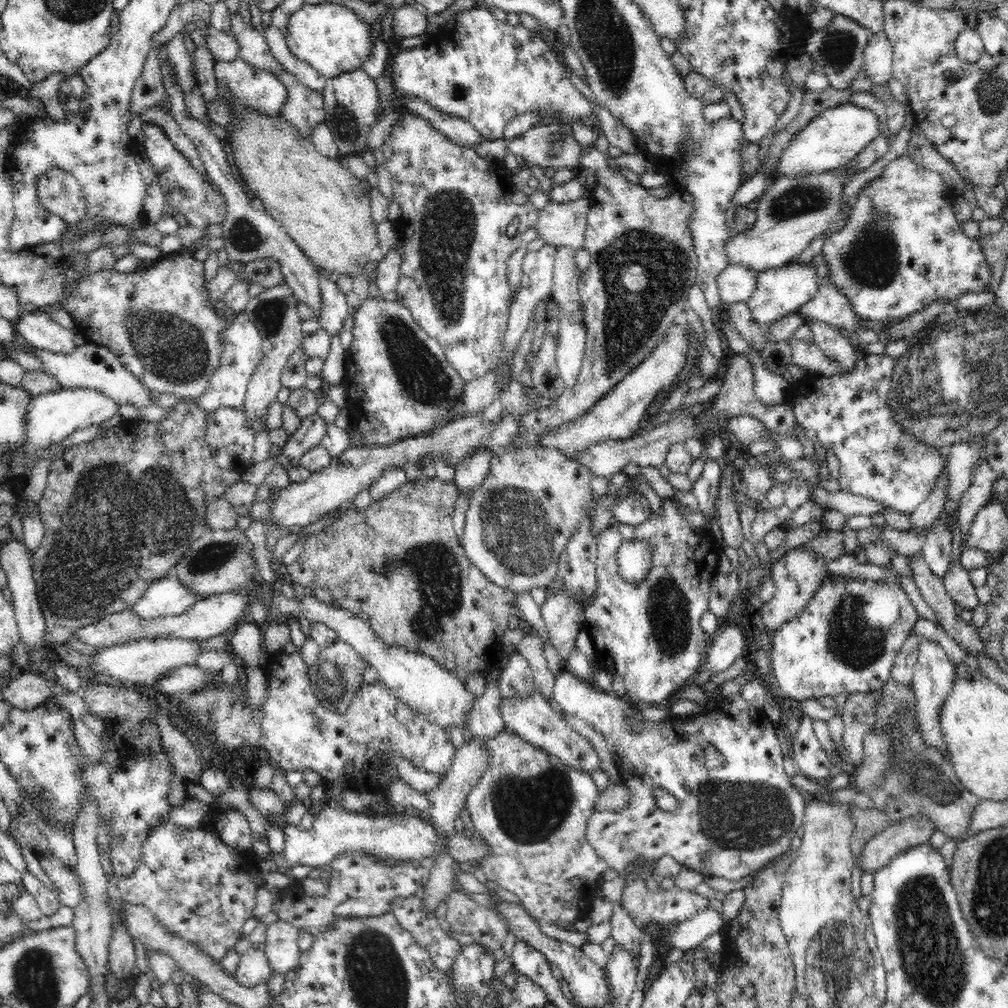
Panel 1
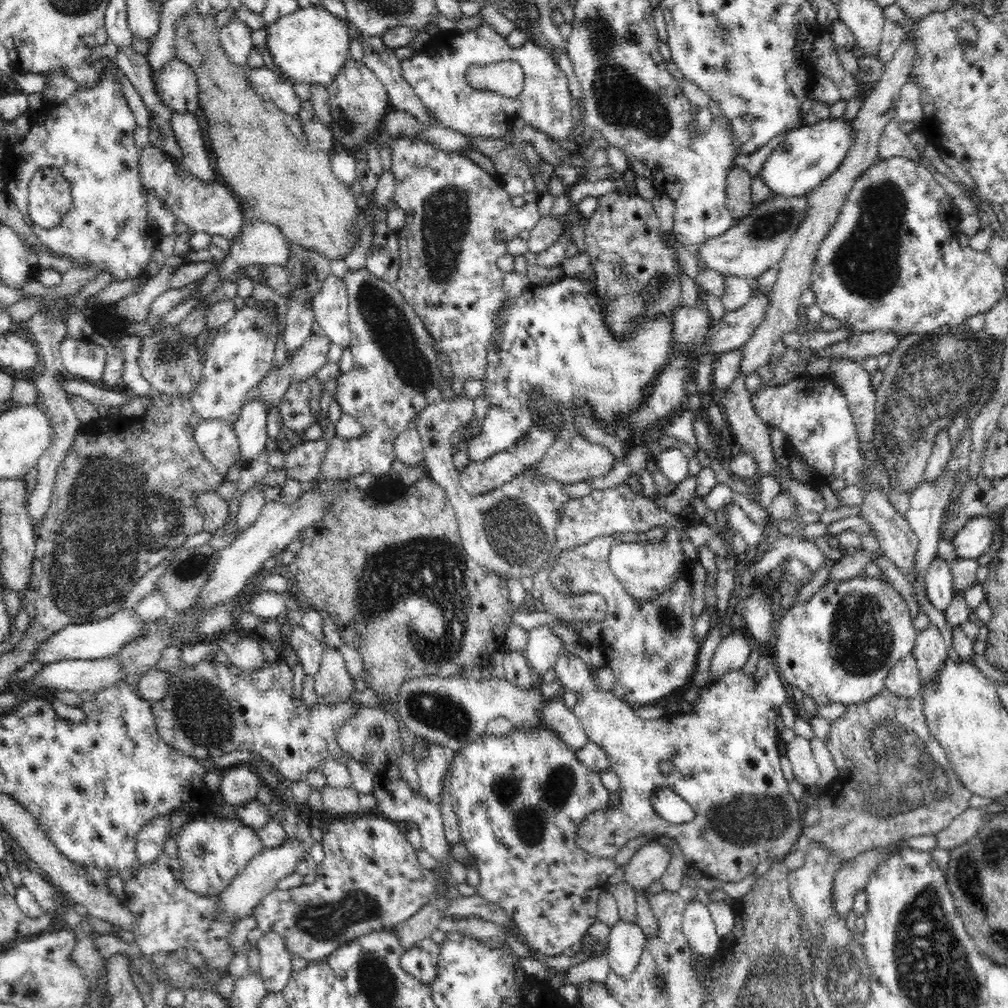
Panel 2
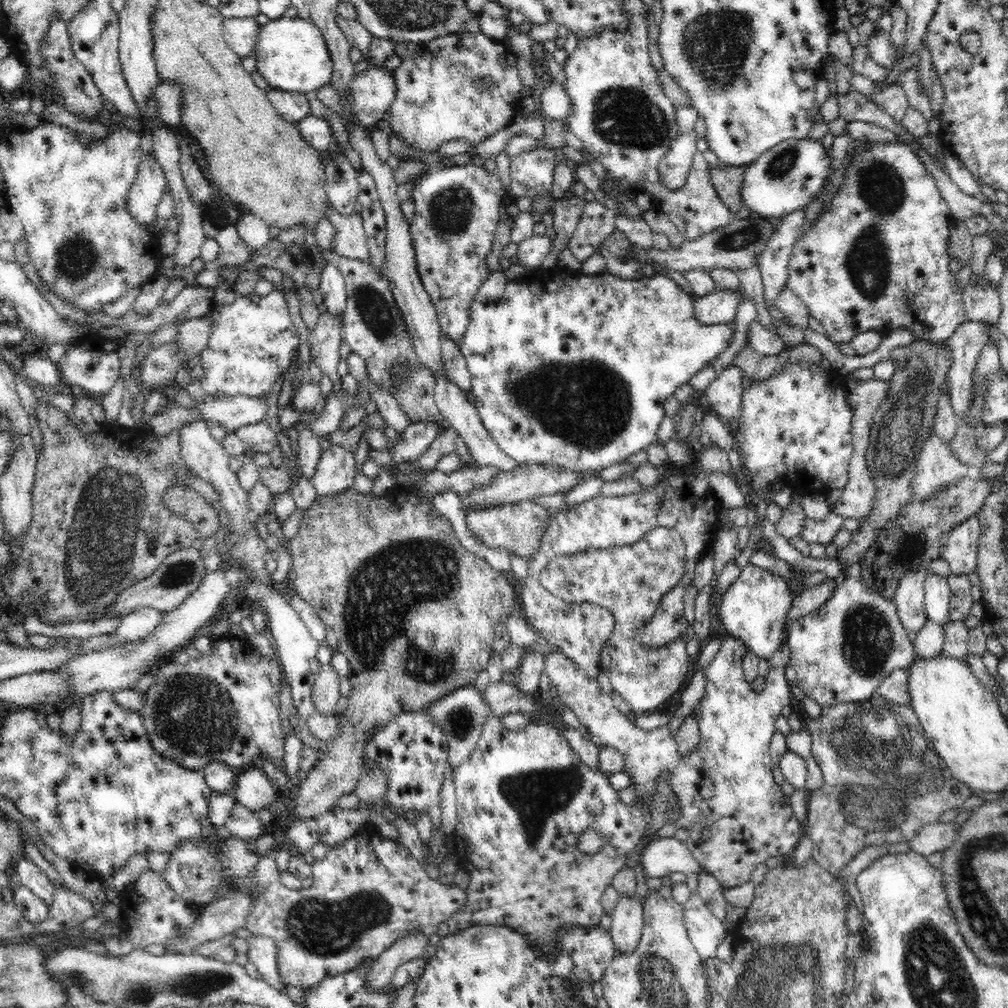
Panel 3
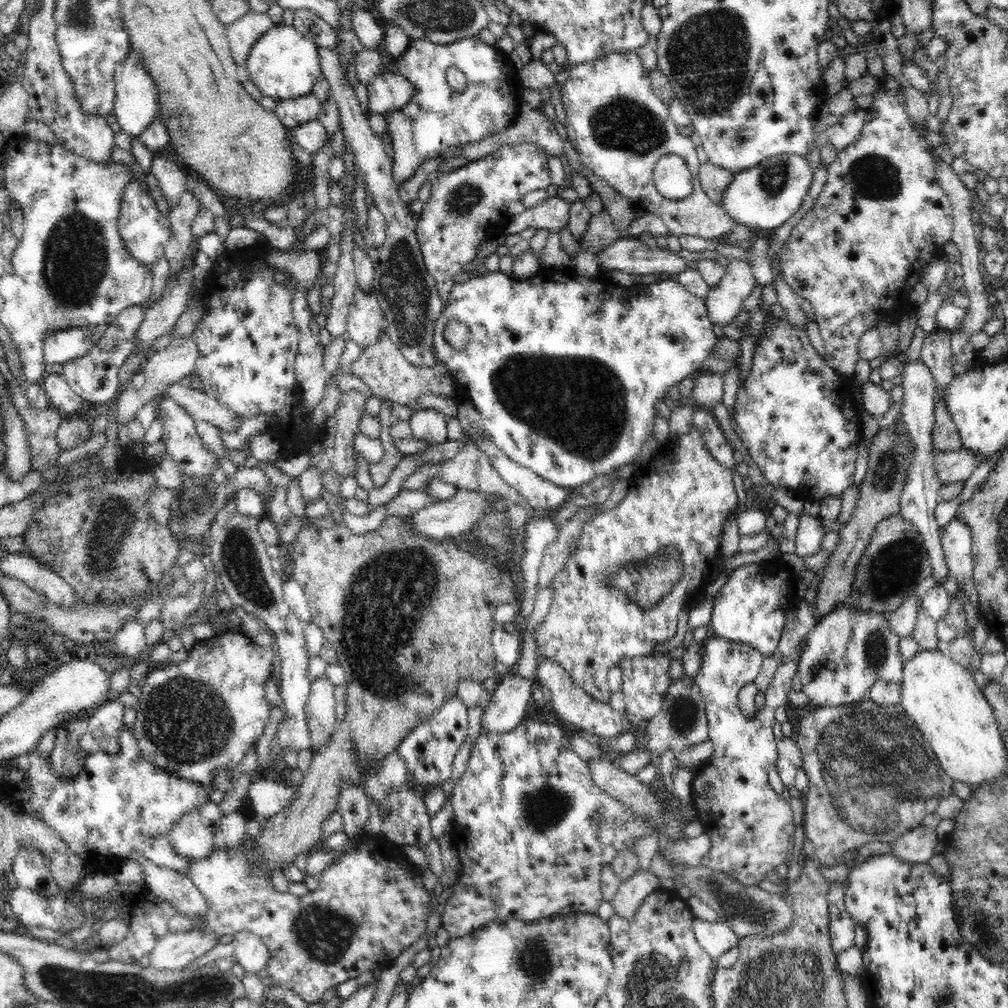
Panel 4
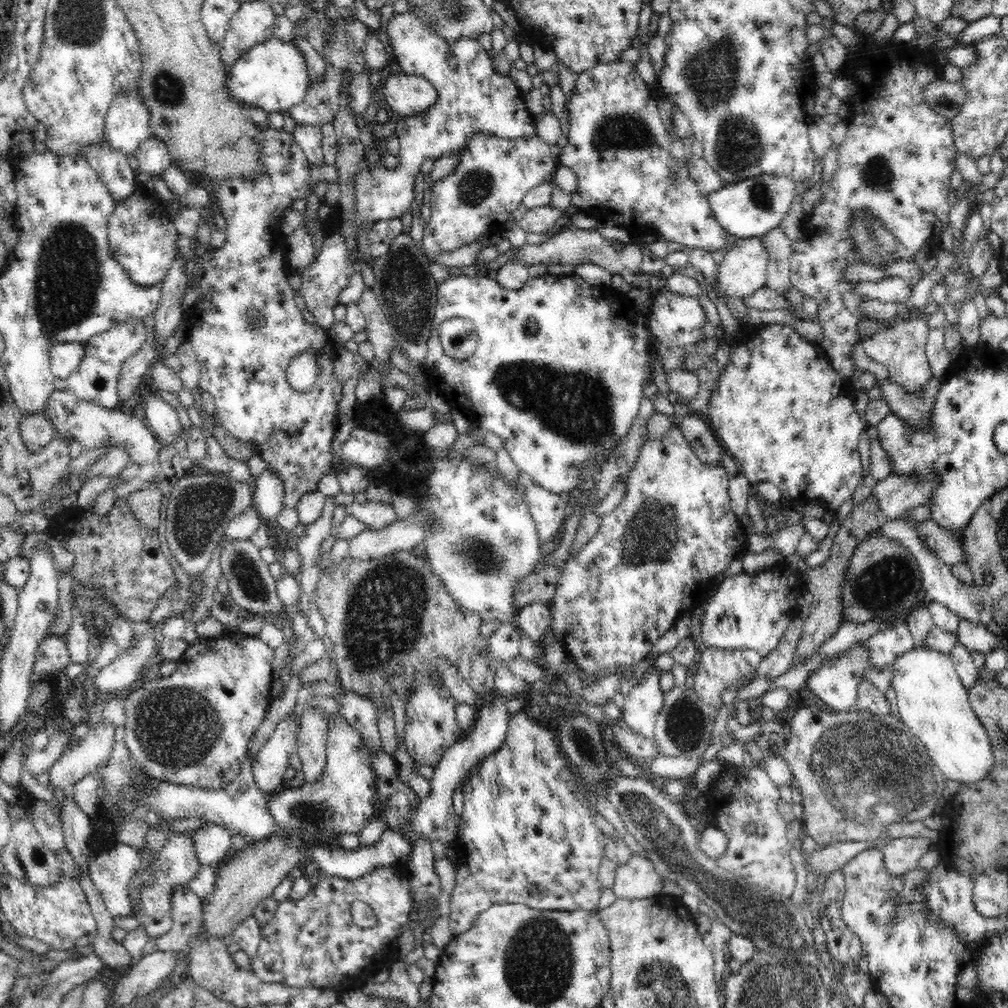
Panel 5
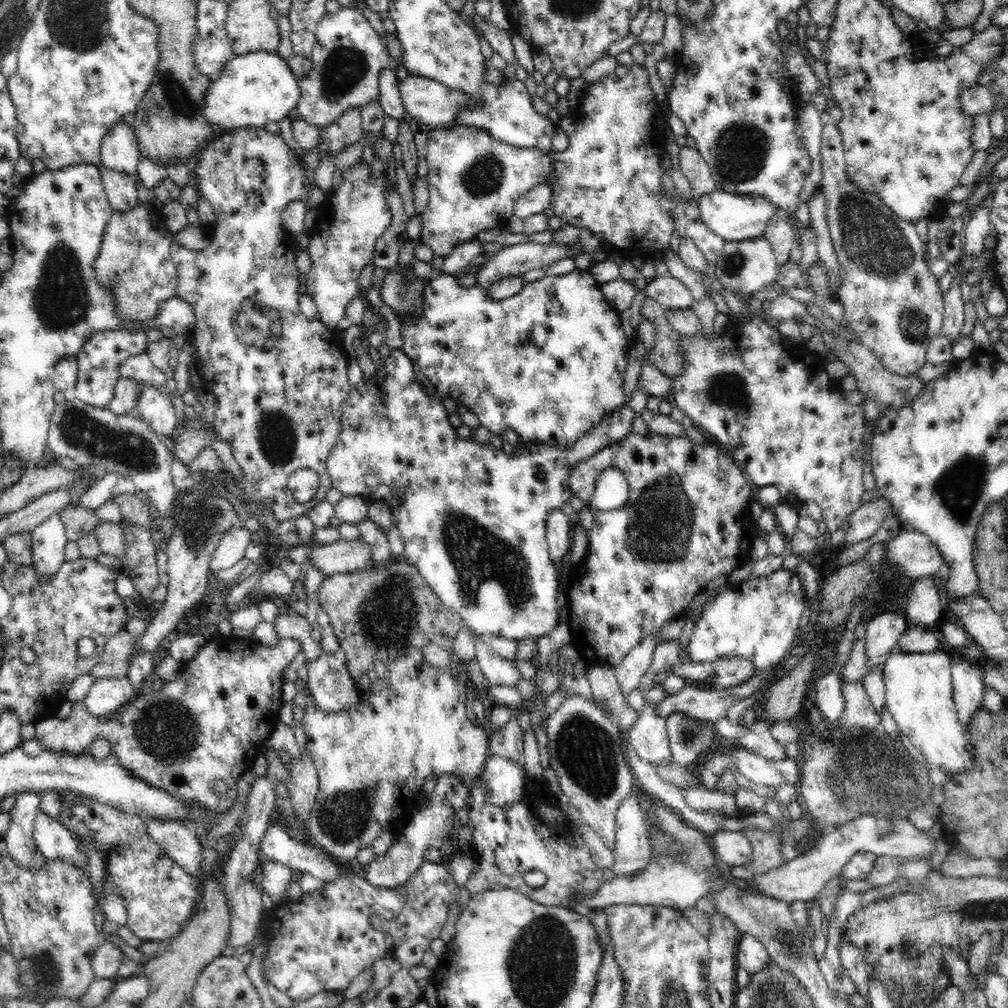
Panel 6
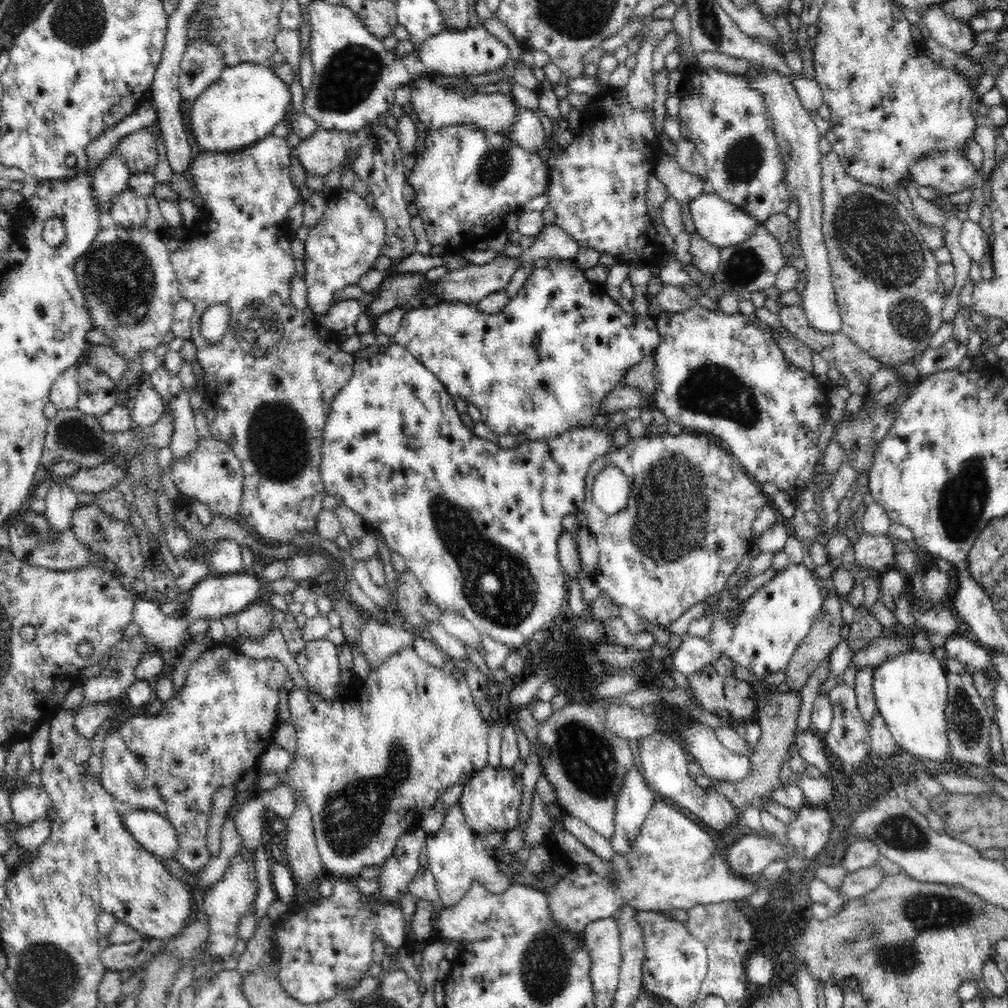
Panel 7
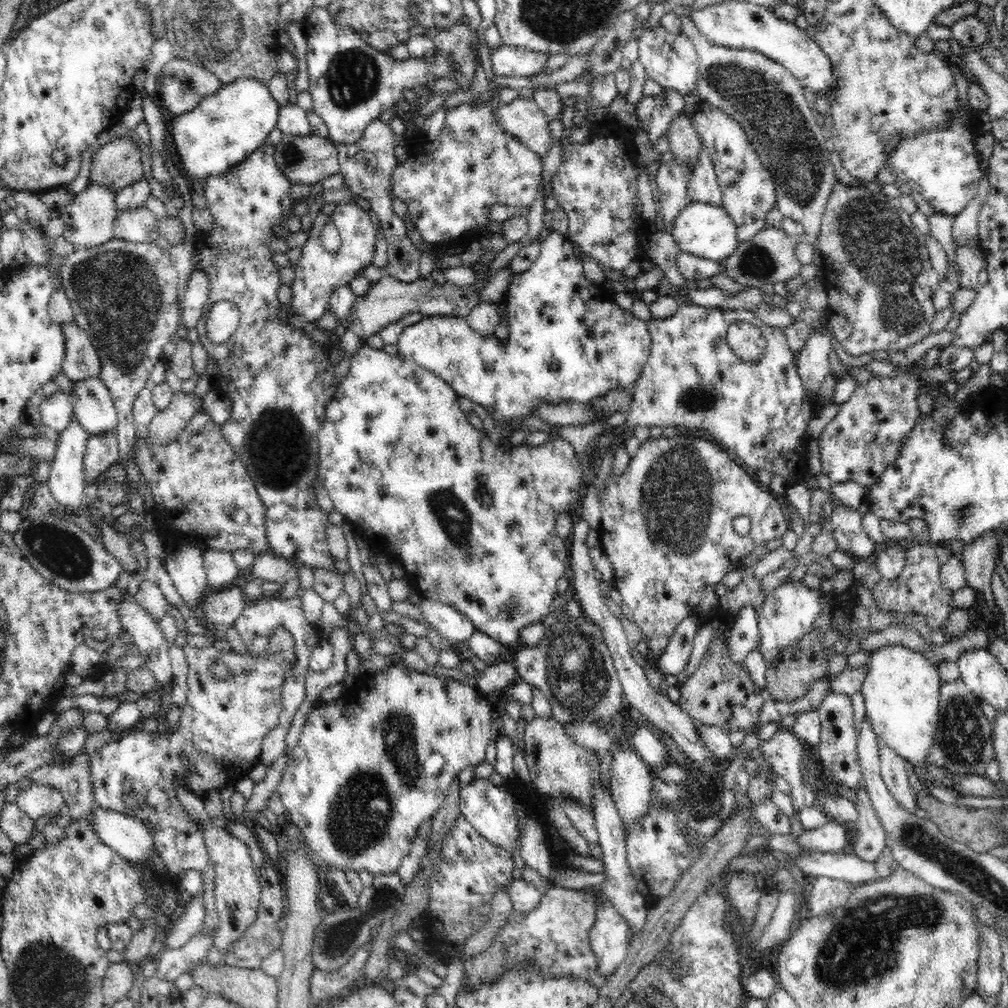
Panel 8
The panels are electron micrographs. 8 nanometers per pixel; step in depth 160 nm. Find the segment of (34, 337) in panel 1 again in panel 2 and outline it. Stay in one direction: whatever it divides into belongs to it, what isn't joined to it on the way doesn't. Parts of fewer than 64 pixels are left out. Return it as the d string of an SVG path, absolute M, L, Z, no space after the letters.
M66 335L59 346L65 369L72 377L101 385L106 364L106 350L91 340L76 339Z

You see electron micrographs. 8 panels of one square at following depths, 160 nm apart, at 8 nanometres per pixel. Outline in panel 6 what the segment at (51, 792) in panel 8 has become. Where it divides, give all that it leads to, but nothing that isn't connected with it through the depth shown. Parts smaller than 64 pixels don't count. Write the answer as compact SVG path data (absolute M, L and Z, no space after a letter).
M19 794L9 810L11 820L2 837L6 841L7 856L26 870L40 868L46 861L44 857L36 855L34 847L30 847L34 836L34 819L41 800L39 794Z

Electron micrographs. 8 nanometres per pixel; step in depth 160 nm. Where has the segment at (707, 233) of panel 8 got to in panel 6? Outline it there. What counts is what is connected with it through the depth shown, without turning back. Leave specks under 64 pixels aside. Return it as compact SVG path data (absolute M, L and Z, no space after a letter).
M716 189L696 198L698 210L702 222L708 225L708 229L715 235L724 238L725 241L748 240L763 236L766 225L772 216L782 213L772 201L760 195L742 195L726 192L724 189Z

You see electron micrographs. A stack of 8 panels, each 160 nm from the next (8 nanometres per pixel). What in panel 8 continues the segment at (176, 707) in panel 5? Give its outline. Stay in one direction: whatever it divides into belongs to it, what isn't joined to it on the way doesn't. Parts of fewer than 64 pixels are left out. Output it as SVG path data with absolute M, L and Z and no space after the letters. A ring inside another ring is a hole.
M283 626L274 630L266 655L220 652L215 646L194 647L188 643L188 638L184 638L186 633L178 636L178 642L189 663L187 700L181 708L178 728L165 734L148 732L141 727L130 729L115 735L110 742L91 754L90 762L93 799L96 804L146 823L154 831L154 848L158 848L166 868L177 875L190 869L203 871L210 862L204 833L178 799L176 780L203 800L209 791L227 787L246 775L258 763L264 737L279 723L285 695L283 684L291 677L290 668L296 662L294 638ZM214 658L232 666L234 676L230 680L218 680L208 672L208 666Z

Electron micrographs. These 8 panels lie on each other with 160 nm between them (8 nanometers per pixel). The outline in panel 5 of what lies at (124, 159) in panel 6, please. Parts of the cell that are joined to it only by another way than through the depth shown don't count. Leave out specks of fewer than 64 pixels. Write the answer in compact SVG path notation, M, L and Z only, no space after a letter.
M137 89L132 90L130 94L118 94L116 100L112 100L105 119L105 140L112 145L112 148L129 158L130 154L136 154L140 143L151 135L150 118L149 109L146 104L141 103Z

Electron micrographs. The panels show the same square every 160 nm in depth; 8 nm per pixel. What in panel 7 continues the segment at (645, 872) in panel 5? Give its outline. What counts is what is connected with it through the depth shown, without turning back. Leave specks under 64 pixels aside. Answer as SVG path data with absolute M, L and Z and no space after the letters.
M636 765L628 768L623 788L618 792L615 806L615 830L611 838L615 854L632 850L632 842L640 832L657 795L648 787Z

